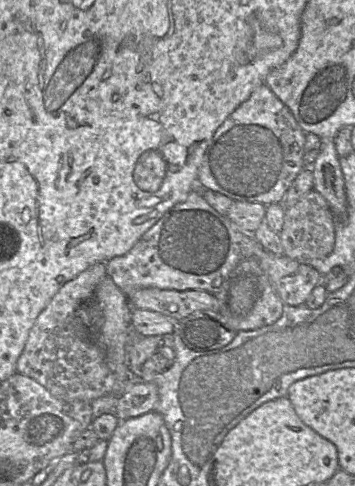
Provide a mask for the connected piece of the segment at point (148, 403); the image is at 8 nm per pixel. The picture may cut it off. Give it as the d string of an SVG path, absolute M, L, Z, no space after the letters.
M137 382L123 393L114 411L120 421L155 411L159 400L158 387L153 383Z

